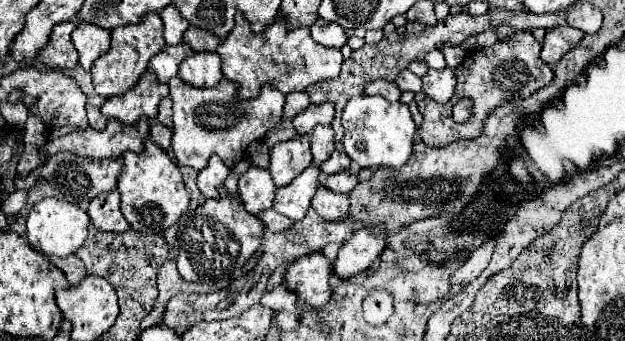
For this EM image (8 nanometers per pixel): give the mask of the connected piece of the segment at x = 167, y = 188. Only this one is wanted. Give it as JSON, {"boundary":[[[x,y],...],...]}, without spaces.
{"boundary":[[[150,139],[144,141],[142,153],[126,151],[122,155],[122,171],[118,175],[118,191],[120,191],[120,211],[130,223],[132,229],[140,233],[156,233],[162,235],[170,225],[174,225],[182,213],[188,209],[190,193],[182,181],[182,173],[178,165],[166,155],[164,149],[156,147]]]}

